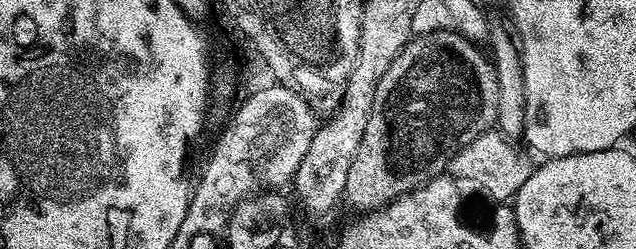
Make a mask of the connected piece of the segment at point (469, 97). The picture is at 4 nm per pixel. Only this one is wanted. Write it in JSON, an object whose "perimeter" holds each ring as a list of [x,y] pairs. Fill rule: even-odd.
{"perimeter":[[[435,31],[434,33],[428,33],[422,37],[414,36],[408,43],[403,47],[403,51],[399,51],[399,55],[395,55],[395,63],[391,63],[391,67],[387,67],[387,72],[383,74],[383,79],[379,79],[379,87],[375,91],[375,103],[371,103],[371,116],[367,118],[367,127],[363,127],[363,139],[359,139],[359,151],[355,151],[355,159],[351,163],[351,171],[347,171],[347,187],[345,188],[345,195],[343,198],[344,204],[350,205],[351,208],[357,209],[358,214],[372,213],[375,209],[381,209],[385,205],[390,205],[394,199],[404,193],[410,193],[415,191],[421,185],[426,185],[431,179],[442,176],[446,172],[449,164],[449,158],[461,148],[462,145],[471,143],[471,139],[475,139],[479,135],[483,135],[488,129],[494,128],[497,123],[497,104],[499,103],[499,79],[497,78],[497,71],[493,68],[492,64],[488,60],[481,61],[481,57],[477,53],[473,53],[475,49],[474,42],[470,41],[469,38],[459,35],[458,33],[452,33],[451,31]]]}

